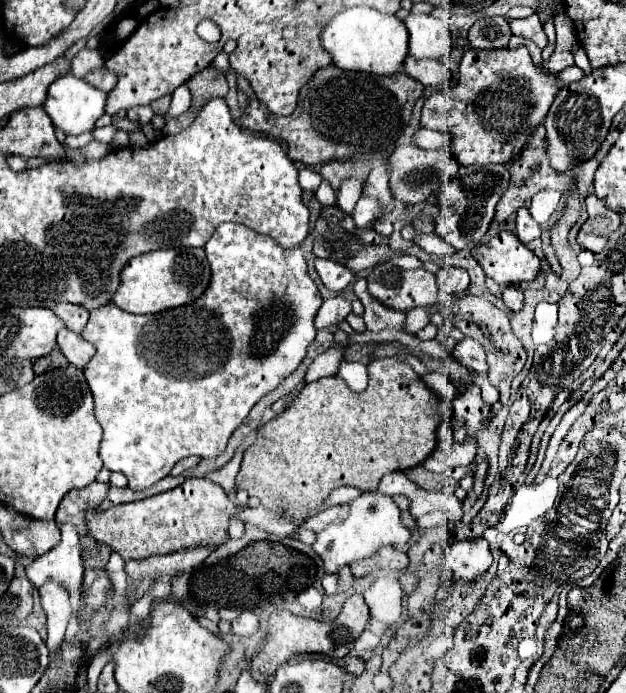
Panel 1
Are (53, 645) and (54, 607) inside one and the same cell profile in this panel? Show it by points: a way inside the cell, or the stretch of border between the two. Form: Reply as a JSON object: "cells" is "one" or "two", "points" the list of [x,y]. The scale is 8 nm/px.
{"cells":"one","points":[[57,626]]}

